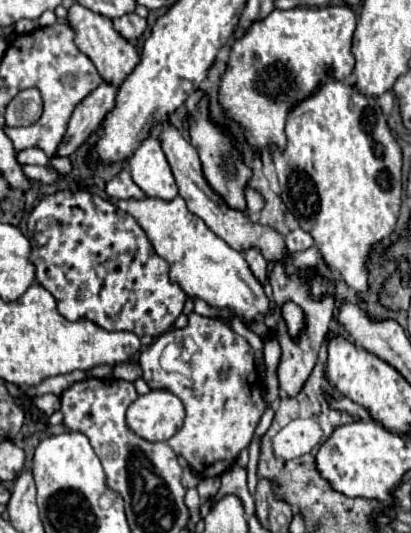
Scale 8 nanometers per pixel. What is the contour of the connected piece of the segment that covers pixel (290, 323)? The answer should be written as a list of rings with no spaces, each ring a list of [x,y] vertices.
[[[286,302],[286,304],[282,304],[282,306],[278,308],[278,312],[282,314],[282,320],[284,320],[284,324],[286,324],[288,334],[290,334],[292,338],[298,338],[300,332],[302,332],[302,328],[304,328],[304,324],[306,324],[302,308],[300,308],[298,304],[294,304],[294,302]]]

